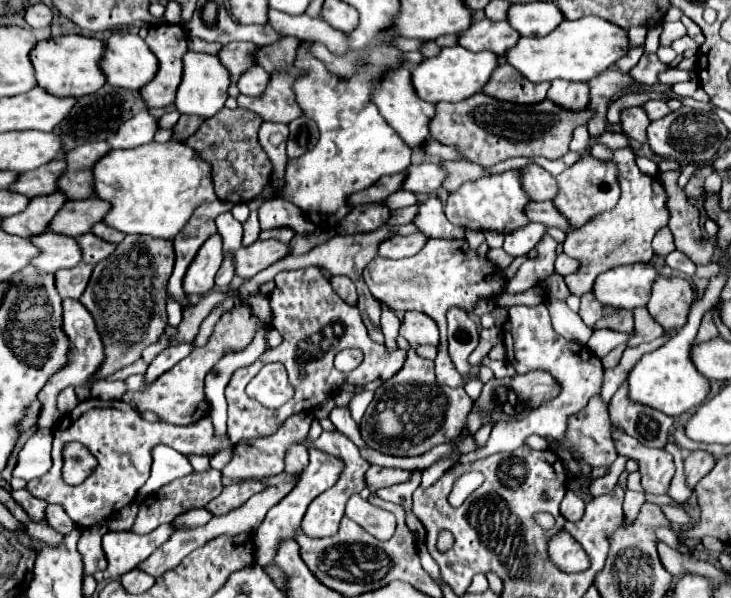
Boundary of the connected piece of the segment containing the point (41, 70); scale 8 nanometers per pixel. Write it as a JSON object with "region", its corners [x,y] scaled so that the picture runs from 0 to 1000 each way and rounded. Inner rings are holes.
{"region":[[[85,59],[68,62],[49,72],[41,85],[41,102],[47,112],[47,129],[52,145],[77,159],[77,162],[112,162],[123,159],[142,142],[142,125],[137,122],[137,95],[142,92],[142,69],[112,62],[112,59]]]}

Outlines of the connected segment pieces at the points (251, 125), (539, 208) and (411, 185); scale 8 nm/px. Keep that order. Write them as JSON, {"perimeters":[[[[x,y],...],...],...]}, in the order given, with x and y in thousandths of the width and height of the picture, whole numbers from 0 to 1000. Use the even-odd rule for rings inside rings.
{"perimeters":[[[[304,182],[295,196],[279,202],[274,216],[257,229],[260,242],[282,273],[290,279],[290,303],[301,336],[312,339],[339,339],[361,323],[372,296],[372,269],[353,239],[353,216],[358,199],[353,189],[339,182]]],[[[741,336],[741,339],[722,339],[717,346],[717,356],[725,370],[736,370],[736,373],[744,373],[744,376],[755,376],[755,380],[766,380],[772,386],[780,386],[777,383],[777,373],[772,370],[772,363],[766,363],[766,356],[761,356],[755,336]]],[[[577,273],[561,276],[555,283],[555,299],[550,306],[553,319],[564,319],[569,326],[591,326],[607,299],[607,286],[596,273]]]]}

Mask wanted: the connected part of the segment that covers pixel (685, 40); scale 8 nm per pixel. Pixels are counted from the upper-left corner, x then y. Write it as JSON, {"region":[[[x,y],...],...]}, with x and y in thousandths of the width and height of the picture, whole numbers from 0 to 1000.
{"region":[[[937,59],[919,72],[919,79],[925,85],[926,90],[933,92],[937,85],[951,82],[953,84],[956,77],[952,70],[941,59]]]}

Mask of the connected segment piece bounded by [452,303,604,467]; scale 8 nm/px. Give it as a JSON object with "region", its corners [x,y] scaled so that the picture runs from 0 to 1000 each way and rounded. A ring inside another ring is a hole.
{"region":[[[739,507],[736,513],[717,513],[717,510],[698,513],[695,537],[689,543],[689,580],[692,580],[692,604],[706,617],[706,624],[722,624],[728,617],[750,617],[766,637],[769,657],[766,657],[766,664],[755,667],[750,677],[744,677],[739,684],[728,684],[720,701],[698,701],[689,707],[679,707],[665,747],[631,761],[618,781],[627,776],[646,774],[665,761],[673,761],[673,758],[703,754],[725,727],[769,734],[777,697],[788,687],[799,684],[810,661],[821,657],[824,624],[826,624],[821,600],[815,600],[813,590],[804,587],[802,577],[782,574],[782,570],[774,570],[772,564],[766,564],[752,543],[752,527],[750,527],[750,517],[744,513],[744,507]]]}

